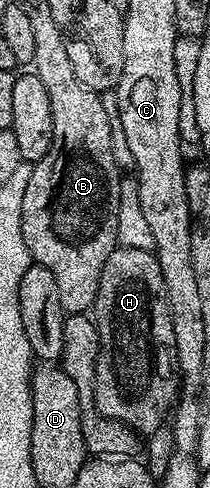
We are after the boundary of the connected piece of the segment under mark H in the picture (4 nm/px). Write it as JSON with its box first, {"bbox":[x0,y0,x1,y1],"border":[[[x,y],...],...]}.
{"bbox":[93,247,177,435],"border":[[[117,247],[105,259],[93,320],[99,332],[99,361],[95,365],[97,411],[125,423],[140,435],[150,435],[165,425],[177,401],[173,323],[161,267],[152,250]]]}

